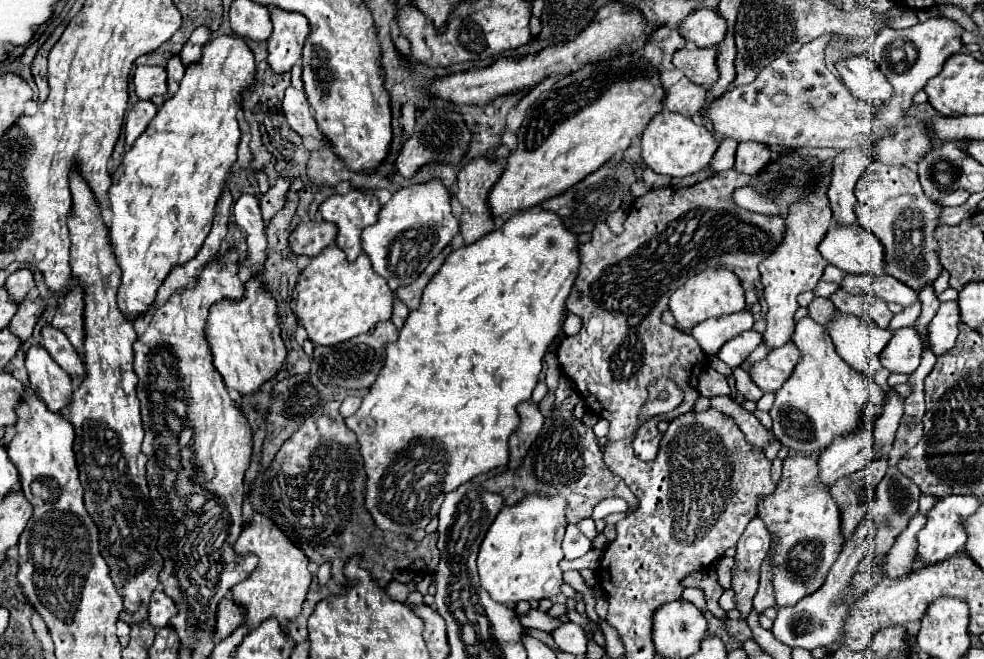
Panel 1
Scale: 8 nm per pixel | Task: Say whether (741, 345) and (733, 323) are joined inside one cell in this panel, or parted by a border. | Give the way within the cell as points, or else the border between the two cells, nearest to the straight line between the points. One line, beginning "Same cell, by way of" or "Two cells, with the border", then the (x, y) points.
Two cells, with the border (717, 355), (720, 348), (728, 340), (735, 338), (738, 334), (742, 334), (742, 332), (753, 329)

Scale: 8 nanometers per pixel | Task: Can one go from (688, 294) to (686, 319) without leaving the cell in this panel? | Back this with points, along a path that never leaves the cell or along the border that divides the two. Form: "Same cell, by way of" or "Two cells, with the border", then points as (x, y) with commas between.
Same cell, by way of (696, 310)

